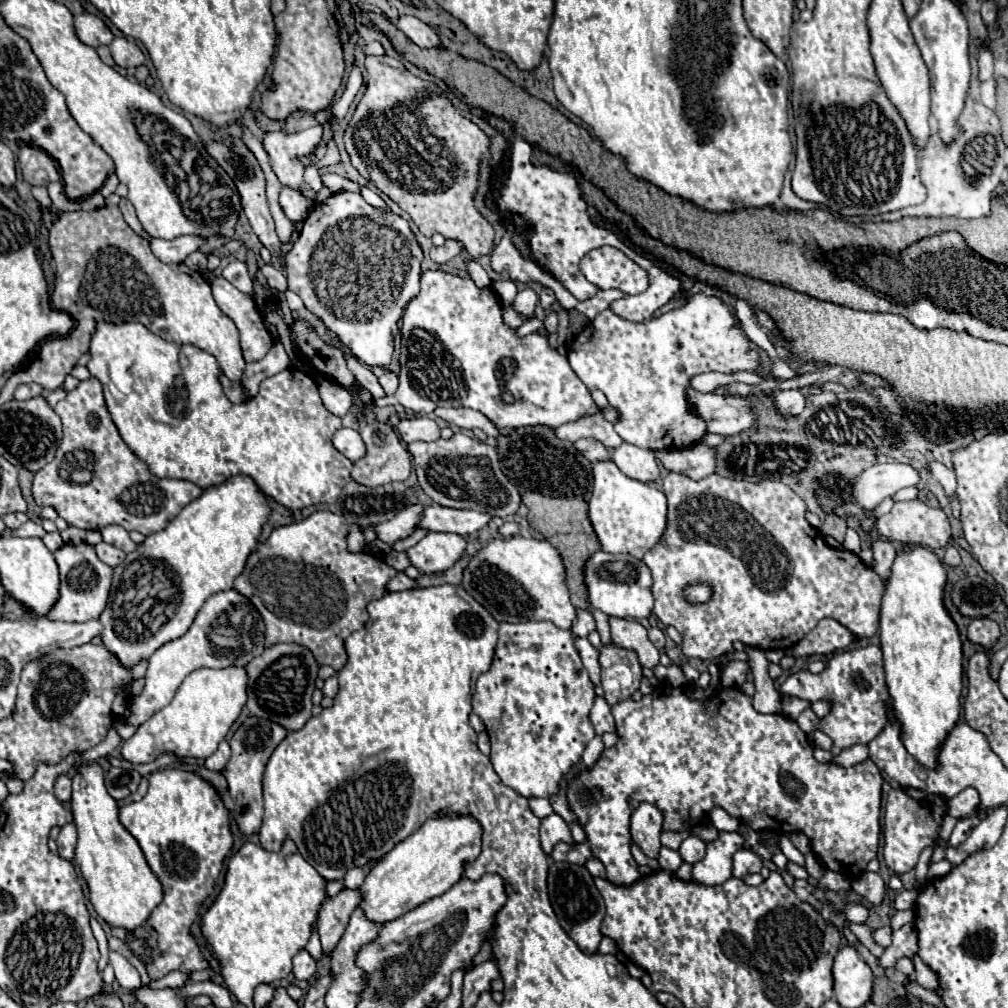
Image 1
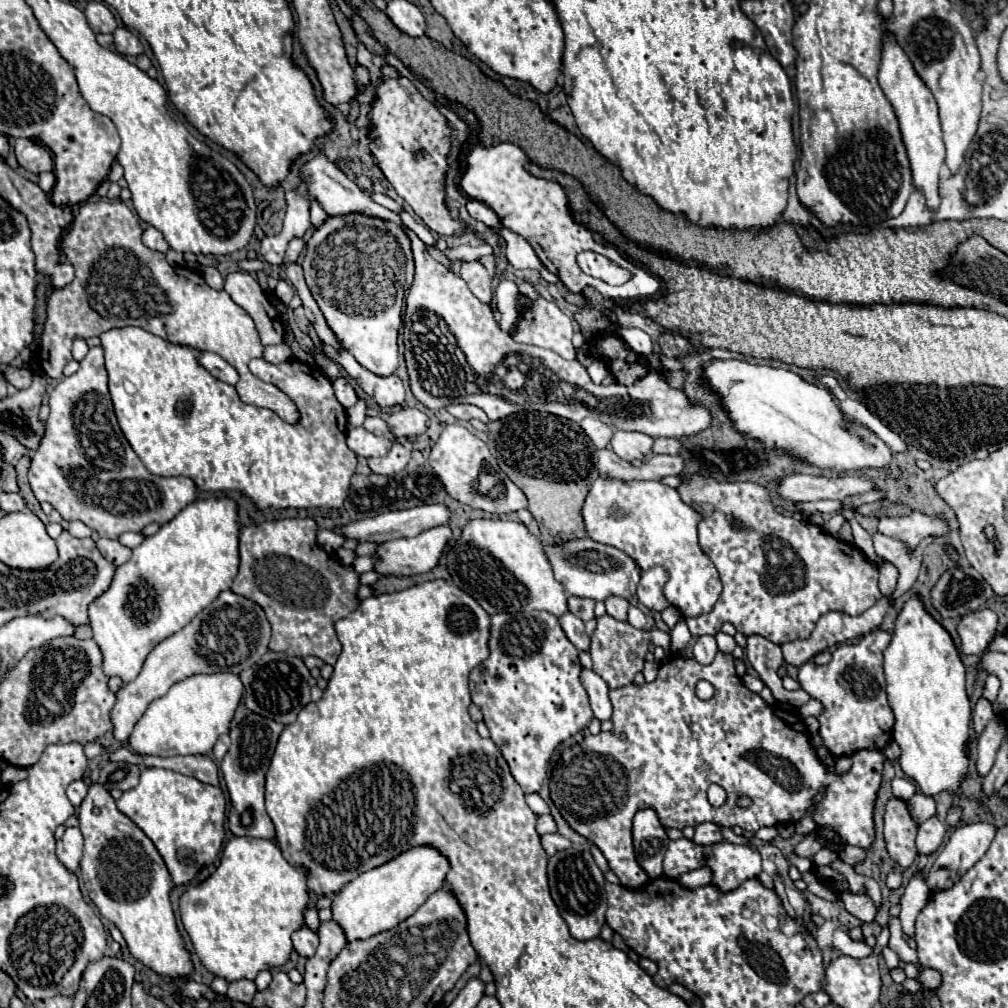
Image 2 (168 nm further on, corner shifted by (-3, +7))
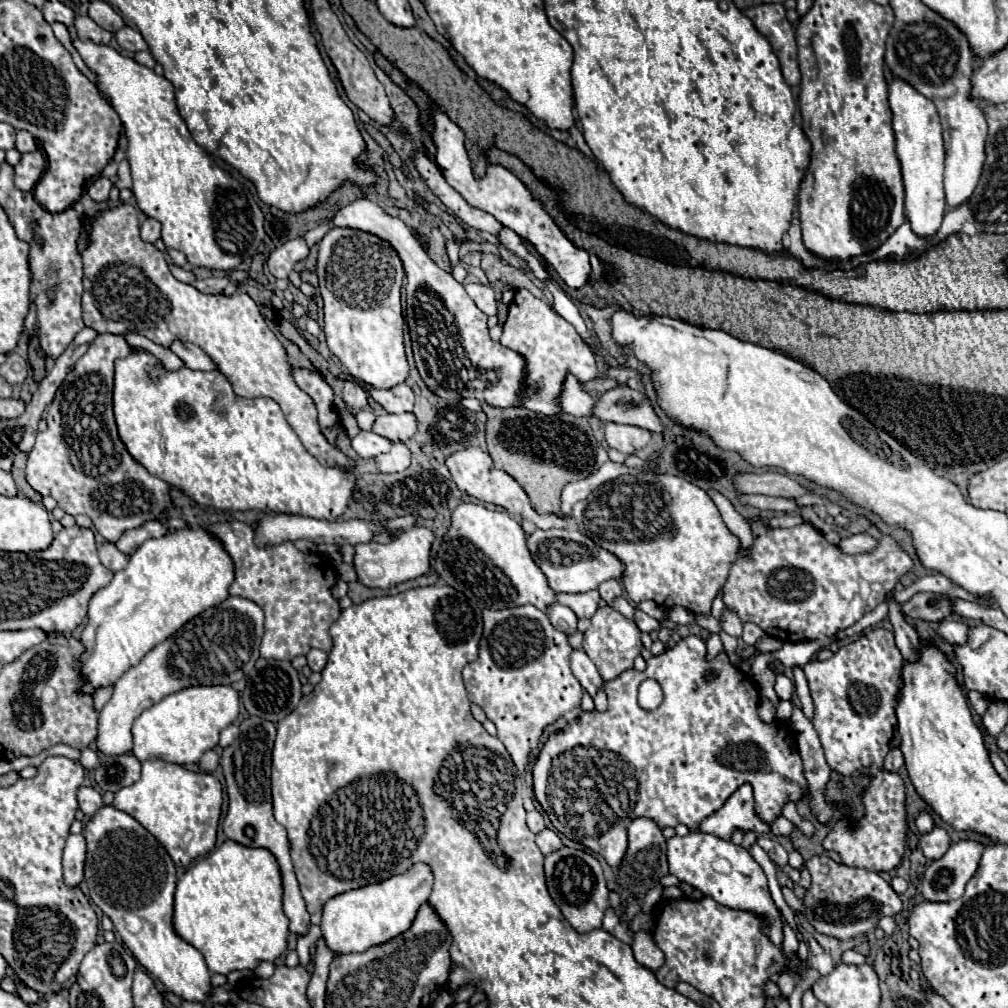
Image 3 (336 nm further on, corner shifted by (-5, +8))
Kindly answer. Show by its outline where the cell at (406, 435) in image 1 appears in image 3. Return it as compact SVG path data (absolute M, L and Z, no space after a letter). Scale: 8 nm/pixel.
M379 414L371 430L391 442L407 442L417 432L417 420L413 414Z

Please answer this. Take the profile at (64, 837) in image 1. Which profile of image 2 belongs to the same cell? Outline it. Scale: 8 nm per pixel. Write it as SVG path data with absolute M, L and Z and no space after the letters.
M67 827L63 837L57 841L57 857L69 869L75 871L79 867L79 859L83 853L83 835L79 827Z

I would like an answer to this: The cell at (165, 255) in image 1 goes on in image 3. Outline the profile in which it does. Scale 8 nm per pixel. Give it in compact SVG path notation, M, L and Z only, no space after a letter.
M147 218L141 228L141 238L145 242L155 242L157 238L161 238L161 224L155 218Z

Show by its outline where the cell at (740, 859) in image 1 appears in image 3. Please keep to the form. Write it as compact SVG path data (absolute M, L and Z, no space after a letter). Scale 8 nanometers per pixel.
M689 832L687 836L673 836L667 840L667 860L669 872L679 878L679 882L691 884L693 888L701 890L705 896L711 896L727 908L745 910L759 916L763 920L763 934L775 946L783 944L781 914L769 894L765 872L751 858L749 850L705 832Z

